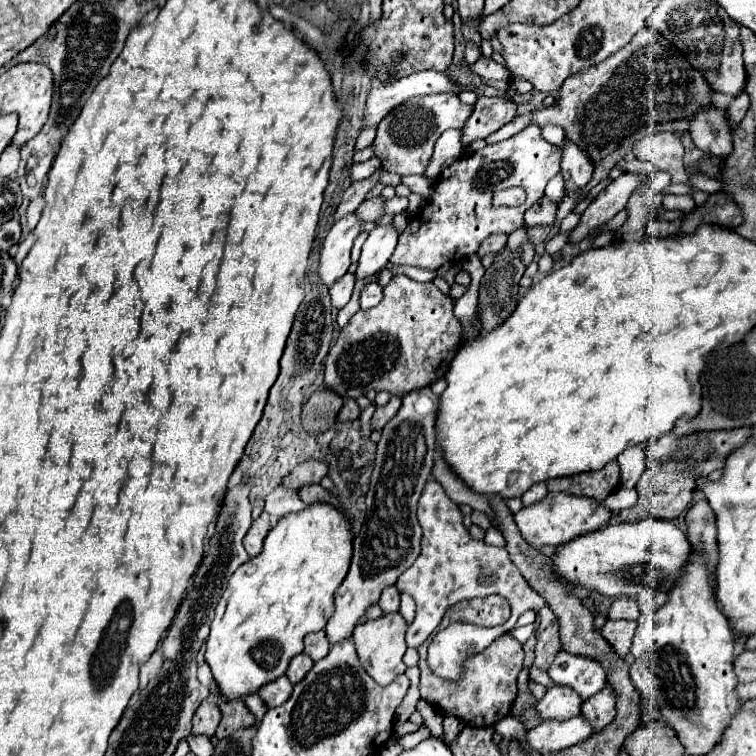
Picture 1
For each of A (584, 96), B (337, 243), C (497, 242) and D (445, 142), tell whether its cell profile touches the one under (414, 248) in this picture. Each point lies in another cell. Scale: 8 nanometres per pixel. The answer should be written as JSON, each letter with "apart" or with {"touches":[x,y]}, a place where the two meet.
{"A":{"touches":[514,134]},"B":"apart","C":{"touches":[489,236]},"D":{"touches":[447,166]}}

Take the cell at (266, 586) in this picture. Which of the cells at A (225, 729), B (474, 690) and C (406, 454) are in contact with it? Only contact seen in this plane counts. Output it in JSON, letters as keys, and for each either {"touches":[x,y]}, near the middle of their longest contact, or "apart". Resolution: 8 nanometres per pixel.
{"A":{"touches":[230,700]},"B":"apart","C":{"touches":[340,584]}}

